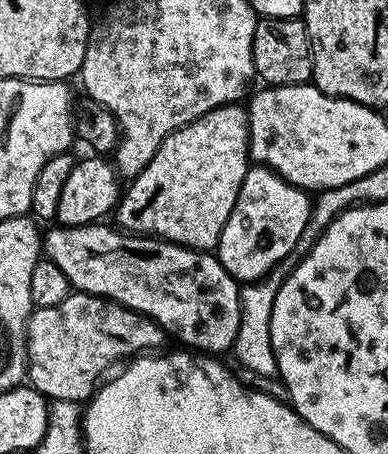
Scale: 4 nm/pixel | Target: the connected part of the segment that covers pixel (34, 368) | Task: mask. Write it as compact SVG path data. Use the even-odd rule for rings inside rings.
M72 291L65 302L57 302L57 306L35 308L27 323L27 374L30 387L43 393L48 401L73 400L90 401L100 383L102 372L110 373L118 360L130 361L140 354L151 354L162 349L169 337L163 327L144 316L142 312L134 312L112 300L94 296L88 292Z

